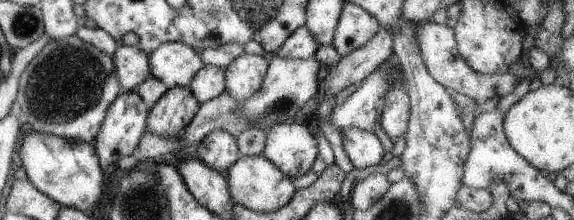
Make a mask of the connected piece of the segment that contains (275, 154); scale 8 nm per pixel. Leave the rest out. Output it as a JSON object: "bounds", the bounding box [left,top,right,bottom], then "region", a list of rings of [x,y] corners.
{"bounds":[263,121,319,179],"region":[[[307,121],[282,122],[267,131],[263,149],[264,157],[272,162],[282,173],[292,179],[303,176],[310,171],[316,161],[319,149],[317,139],[308,130]]]}

